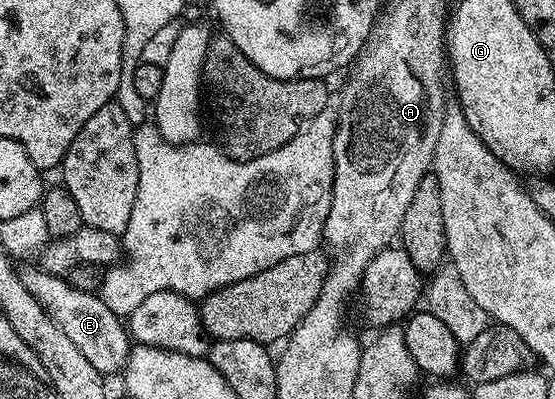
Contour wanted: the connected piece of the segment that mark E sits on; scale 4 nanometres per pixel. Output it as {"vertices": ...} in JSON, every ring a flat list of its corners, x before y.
{"vertices":[[39,265,20,268,19,274,27,293,31,293,31,297,35,297,39,305,43,305,51,321,59,325,79,349,79,353,91,363,92,368,102,375,118,374,124,368,131,350,131,339,124,322,118,315,111,313,107,305,103,305,100,294,75,289,68,278,47,273]]}

